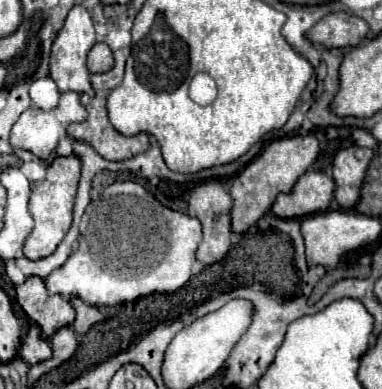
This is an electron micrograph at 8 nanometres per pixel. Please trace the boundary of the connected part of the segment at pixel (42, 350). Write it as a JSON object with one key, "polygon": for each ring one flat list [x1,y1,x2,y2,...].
{"polygon":[[30,328,30,332,28,332,26,340,22,342,18,354,26,364,34,366,34,364,38,364,42,360,48,360,52,356,52,348,50,348,50,344,46,340,40,338,38,328]]}

